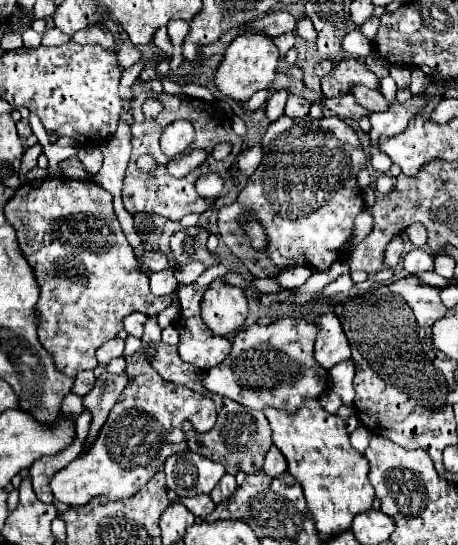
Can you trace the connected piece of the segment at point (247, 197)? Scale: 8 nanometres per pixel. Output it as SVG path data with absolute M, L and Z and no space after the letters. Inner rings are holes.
M332 116L332 118L280 118L280 122L274 122L268 126L266 136L262 140L262 146L266 148L262 164L256 168L256 172L250 176L248 184L242 188L238 200L230 206L224 206L218 212L218 230L224 240L224 244L230 248L230 252L254 274L264 278L266 274L286 268L286 266L308 266L318 272L326 270L332 262L344 258L344 248L354 236L354 218L364 212L364 196L356 182L356 174L366 168L368 158L362 150L362 142L354 128L350 128L344 120ZM244 210L254 210L258 220L264 224L268 234L268 254L248 254L248 238L238 228L236 218Z

